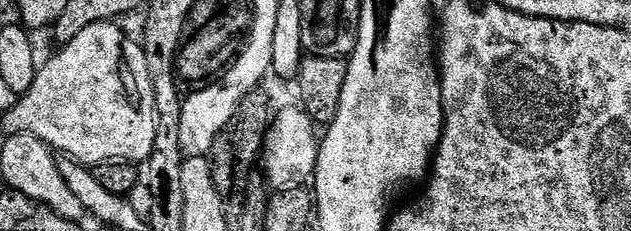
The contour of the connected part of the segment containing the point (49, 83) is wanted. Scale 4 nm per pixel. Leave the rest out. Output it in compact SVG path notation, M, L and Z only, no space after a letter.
M115 21L89 25L73 41L62 44L60 51L36 70L32 87L17 103L18 110L23 110L19 119L26 134L37 137L56 152L72 154L84 165L116 161L143 165L153 153L157 111L149 105L146 55L142 46L136 40L134 43L118 25Z

